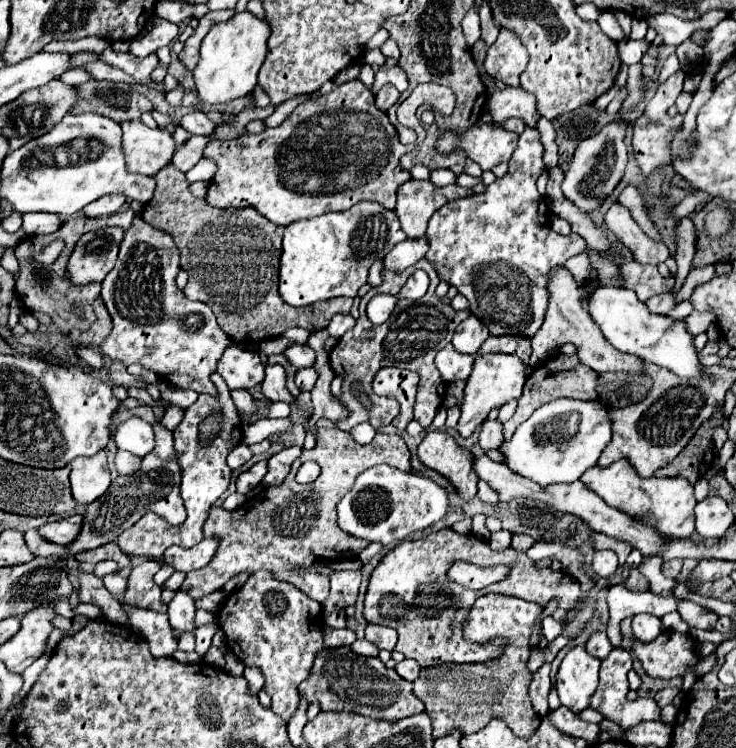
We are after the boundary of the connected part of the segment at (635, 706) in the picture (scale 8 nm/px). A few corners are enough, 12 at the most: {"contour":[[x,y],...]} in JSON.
{"contour":[[623,647],[601,663],[589,707],[631,727],[661,721],[651,698],[627,699],[633,659]]}

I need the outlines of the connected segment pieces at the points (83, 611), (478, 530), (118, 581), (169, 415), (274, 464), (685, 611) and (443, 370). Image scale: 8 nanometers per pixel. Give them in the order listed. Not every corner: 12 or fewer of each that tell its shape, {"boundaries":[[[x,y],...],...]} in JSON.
{"boundaries":[[[79,603],[73,613],[87,617],[103,617],[99,607]],[[485,515],[473,517],[473,533],[489,541],[491,533],[485,527]],[[105,575],[103,583],[119,603],[125,599],[125,581],[121,575]],[[167,407],[165,427],[175,429],[183,419],[183,409]],[[299,447],[283,449],[269,459],[263,485],[279,485],[289,475]],[[681,603],[679,615],[689,627],[715,629],[719,615],[697,603]],[[443,347],[435,365],[445,383],[467,379],[473,355]]]}

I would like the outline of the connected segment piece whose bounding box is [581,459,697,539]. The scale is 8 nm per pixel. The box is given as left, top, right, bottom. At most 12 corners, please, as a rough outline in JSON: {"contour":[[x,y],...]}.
{"contour":[[629,461],[581,483],[665,539],[695,531],[693,485],[641,479]]}

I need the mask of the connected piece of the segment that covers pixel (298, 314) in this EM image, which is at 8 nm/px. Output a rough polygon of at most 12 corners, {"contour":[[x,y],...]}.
{"contour":[[173,165],[143,219],[167,231],[235,341],[321,331],[353,299],[289,307],[283,227],[195,199]]}

